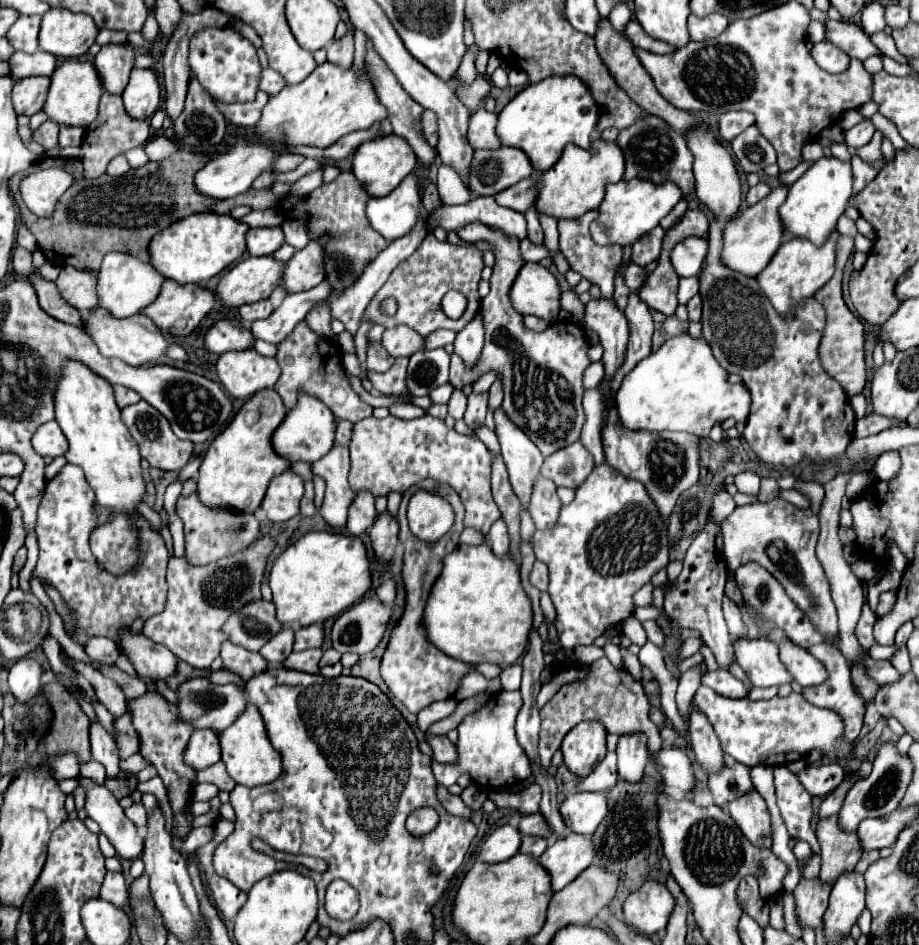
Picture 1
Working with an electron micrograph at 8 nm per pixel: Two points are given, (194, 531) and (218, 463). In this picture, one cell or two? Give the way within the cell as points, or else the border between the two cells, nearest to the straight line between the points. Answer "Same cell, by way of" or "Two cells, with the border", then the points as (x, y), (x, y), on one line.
Two cells, with the border (196, 494), (198, 500), (201, 501), (201, 503), (205, 505), (206, 508), (209, 509), (217, 510), (225, 508), (233, 510), (237, 513), (257, 514)

